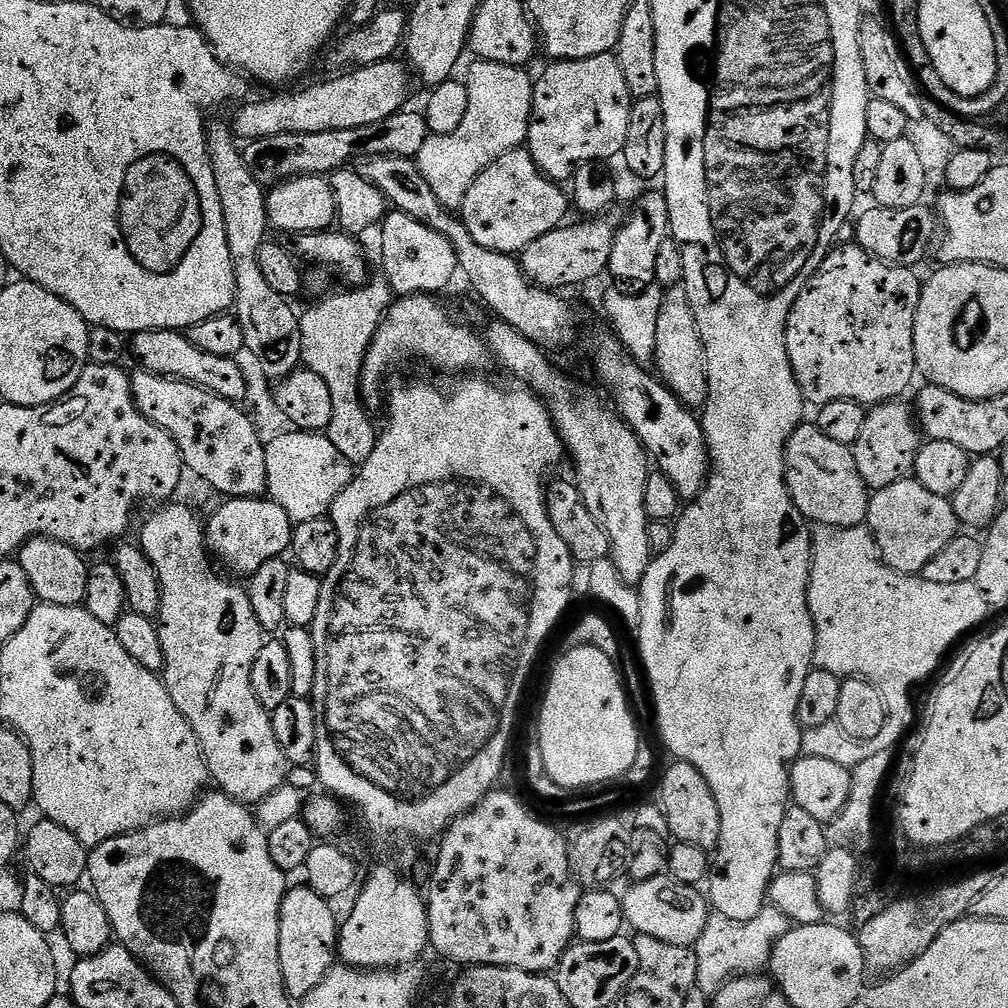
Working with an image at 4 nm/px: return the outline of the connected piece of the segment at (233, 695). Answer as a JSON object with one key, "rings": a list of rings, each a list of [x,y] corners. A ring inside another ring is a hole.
{"rings":[[[176,503],[157,507],[160,509],[141,526],[138,537],[140,547],[150,558],[154,570],[158,570],[162,590],[158,617],[164,655],[162,679],[170,698],[174,698],[174,706],[178,706],[186,722],[190,722],[202,746],[208,775],[215,787],[242,804],[256,806],[286,783],[290,771],[282,746],[278,746],[278,738],[274,738],[271,715],[262,702],[258,702],[252,685],[254,658],[258,658],[258,650],[262,650],[266,642],[266,633],[254,614],[247,591],[241,585],[239,588],[231,584],[227,575],[219,576],[212,569],[214,560],[206,539],[205,521],[196,517],[194,509]]]}

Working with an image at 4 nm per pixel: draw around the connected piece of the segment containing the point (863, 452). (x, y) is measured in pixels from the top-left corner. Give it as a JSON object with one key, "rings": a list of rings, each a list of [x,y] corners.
{"rings":[[[904,402],[875,405],[868,412],[858,442],[851,445],[858,474],[862,474],[864,483],[869,489],[885,488],[899,480],[907,480],[913,475],[922,436],[918,431],[918,420],[913,409],[909,405],[908,409],[906,405],[900,403]]]}

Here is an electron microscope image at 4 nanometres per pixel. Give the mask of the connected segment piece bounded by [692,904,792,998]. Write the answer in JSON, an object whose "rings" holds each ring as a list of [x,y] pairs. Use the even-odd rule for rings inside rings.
{"rings":[[[766,904],[758,915],[746,921],[737,921],[726,918],[725,915],[711,913],[706,929],[692,948],[698,958],[697,991],[710,998],[735,976],[753,975],[763,971],[770,963],[774,945],[791,929],[791,921],[771,904]]]}

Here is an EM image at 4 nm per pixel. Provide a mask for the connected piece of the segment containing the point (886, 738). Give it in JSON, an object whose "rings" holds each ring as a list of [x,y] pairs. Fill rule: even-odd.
{"rings":[[[815,525],[812,530],[812,573],[808,583],[808,609],[816,631],[813,665],[822,670],[830,670],[830,674],[841,678],[869,680],[882,694],[888,717],[882,730],[878,730],[872,740],[853,738],[848,731],[842,730],[836,719],[826,722],[826,726],[803,729],[803,755],[814,758],[871,758],[881,750],[895,749],[904,731],[912,724],[912,687],[919,680],[926,679],[939,666],[940,659],[959,636],[966,635],[971,628],[983,622],[980,608],[982,597],[972,584],[938,586],[938,582],[924,582],[919,575],[901,574],[888,567],[882,562],[876,539],[867,527]]]}

